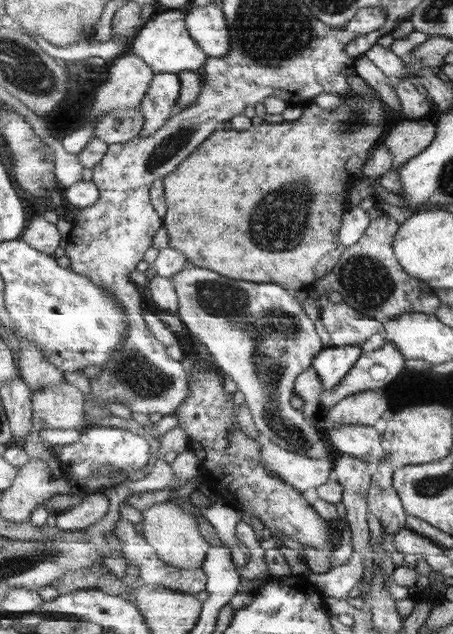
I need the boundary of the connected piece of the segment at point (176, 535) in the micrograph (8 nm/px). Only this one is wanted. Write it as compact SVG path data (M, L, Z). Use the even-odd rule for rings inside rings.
M171 501L155 504L141 514L143 516L142 534L166 563L180 569L196 569L204 565L208 550L212 546L200 531L200 522L195 519L195 515Z

